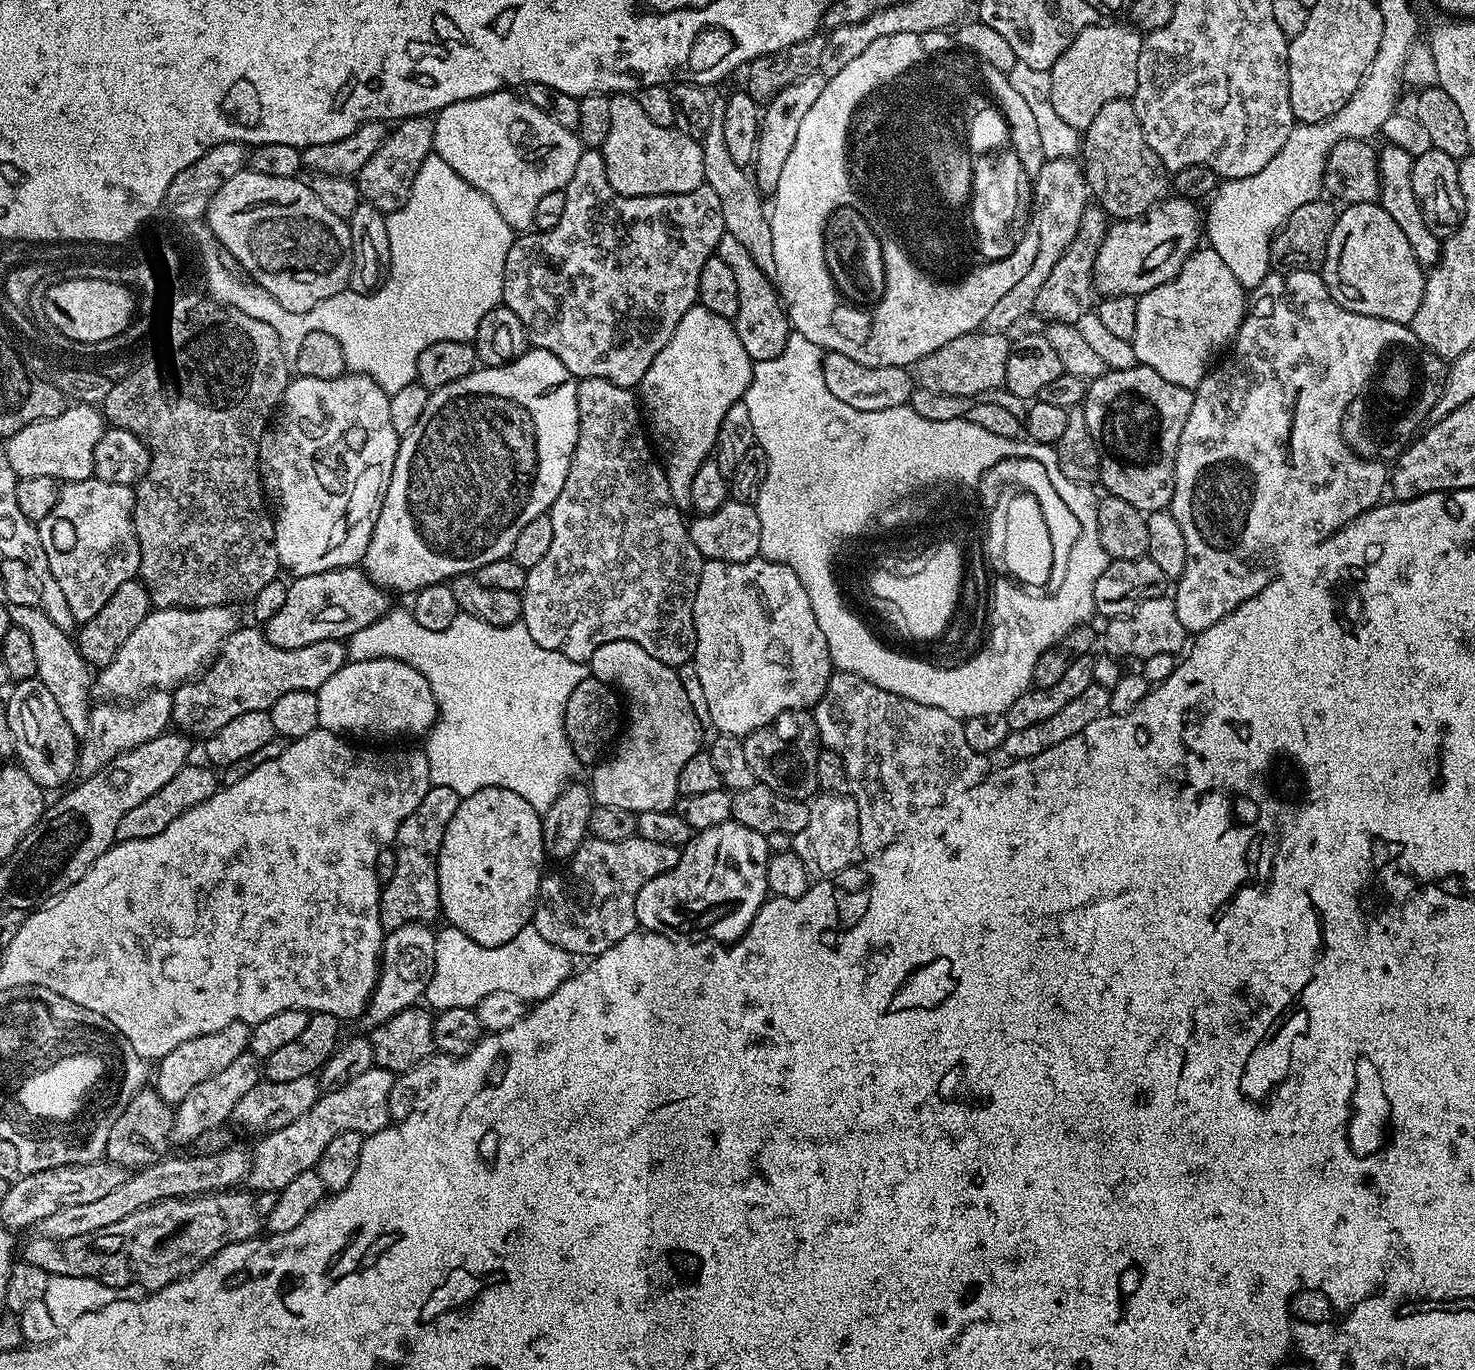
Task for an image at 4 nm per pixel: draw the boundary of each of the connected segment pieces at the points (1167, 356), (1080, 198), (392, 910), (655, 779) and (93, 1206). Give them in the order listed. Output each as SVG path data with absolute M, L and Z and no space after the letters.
M1200 246L1188 257L1173 280L1139 296L1136 314L1134 338L1131 341L1136 363L1162 374L1162 378L1166 378L1166 382L1174 382L1174 386L1194 390L1208 375L1217 357L1235 341L1236 331L1246 315L1246 290L1226 267L1226 262L1218 258L1214 249Z
M1063 156L1057 160L1045 159L1043 163L1034 177L1034 231L1038 234L1038 254L1034 254L1034 263L1030 265L1030 270L1026 270L1026 275L994 305L990 314L986 314L984 328L990 332L1007 333L1008 328L1014 327L1027 312L1033 311L1038 290L1042 290L1046 278L1050 278L1050 270L1054 270L1058 258L1066 254L1066 246L1074 242L1082 214L1090 206L1084 169L1075 159Z
M433 784L426 798L422 798L422 803L414 809L414 814L410 814L410 818L398 826L394 841L394 878L390 878L390 882L380 889L380 921L385 930L403 924L428 924L435 916L441 915L438 854L446 826L450 826L450 818L454 818L454 810L458 810L461 799L461 796L454 794L454 790Z
M619 640L606 642L594 650L590 672L595 679L612 685L626 705L626 727L615 741L616 753L601 759L591 769L593 801L637 814L650 810L669 811L680 796L678 774L682 766L702 751L702 725L696 713L697 705L688 697L676 673L679 671L673 665L658 662L654 654L646 654L638 642Z
M224 1148L221 1152L204 1152L201 1156L172 1156L165 1155L157 1164L150 1164L146 1168L133 1171L124 1179L122 1186L117 1186L115 1190L110 1190L110 1194L105 1194L98 1198L98 1202L85 1202L85 1204L75 1206L65 1206L63 1210L58 1210L55 1214L50 1214L42 1218L38 1225L39 1235L55 1240L65 1240L66 1238L76 1238L78 1234L90 1234L94 1230L102 1230L102 1226L114 1226L114 1222L122 1222L130 1214L134 1214L139 1208L147 1208L150 1204L157 1204L160 1200L178 1200L189 1196L202 1196L205 1192L222 1192L233 1189L240 1181L245 1181L252 1168L252 1153L244 1148Z

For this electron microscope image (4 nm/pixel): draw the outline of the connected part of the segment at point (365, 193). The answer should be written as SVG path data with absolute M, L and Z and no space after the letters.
M431 115L411 116L409 120L401 120L396 128L385 135L382 146L372 155L370 162L362 166L354 179L360 195L367 203L374 205L382 213L397 212L406 202L410 194L410 186L414 186L414 178L418 175L418 166L433 155L435 119Z

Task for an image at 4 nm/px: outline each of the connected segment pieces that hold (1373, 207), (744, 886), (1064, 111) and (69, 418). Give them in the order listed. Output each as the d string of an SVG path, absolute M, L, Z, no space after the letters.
M1379 202L1347 205L1337 215L1322 269L1330 298L1354 314L1411 325L1424 293L1425 269L1421 268L1398 222Z
M730 819L718 826L696 832L687 844L683 845L678 866L658 874L642 890L638 890L636 922L643 931L657 932L663 936L687 937L687 932L696 938L707 938L717 942L735 942L751 928L758 910L769 899L766 882L766 866L770 851L767 838L758 830L750 830L738 821Z
M1097 22L1090 25L1066 46L1062 58L1054 62L1050 102L1054 102L1054 111L1069 126L1088 128L1106 102L1129 99L1138 90L1138 54L1144 45L1144 36L1135 27L1125 24Z
M83 402L65 407L62 414L46 418L7 437L10 466L20 478L54 478L61 482L91 480L94 470L94 446L102 438L106 421L99 407Z

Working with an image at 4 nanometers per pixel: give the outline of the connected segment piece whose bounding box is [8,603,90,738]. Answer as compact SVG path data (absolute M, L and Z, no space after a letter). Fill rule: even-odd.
M28 604L11 605L8 608L8 619L15 627L26 630L30 643L34 646L34 658L38 661L36 676L54 694L54 702L58 702L58 710L62 710L62 718L70 722L70 730L74 730L77 738L88 732L88 692L90 696L90 665L80 657L77 645L67 637L65 629L54 626L50 618L38 606ZM89 672L89 676L88 676Z

